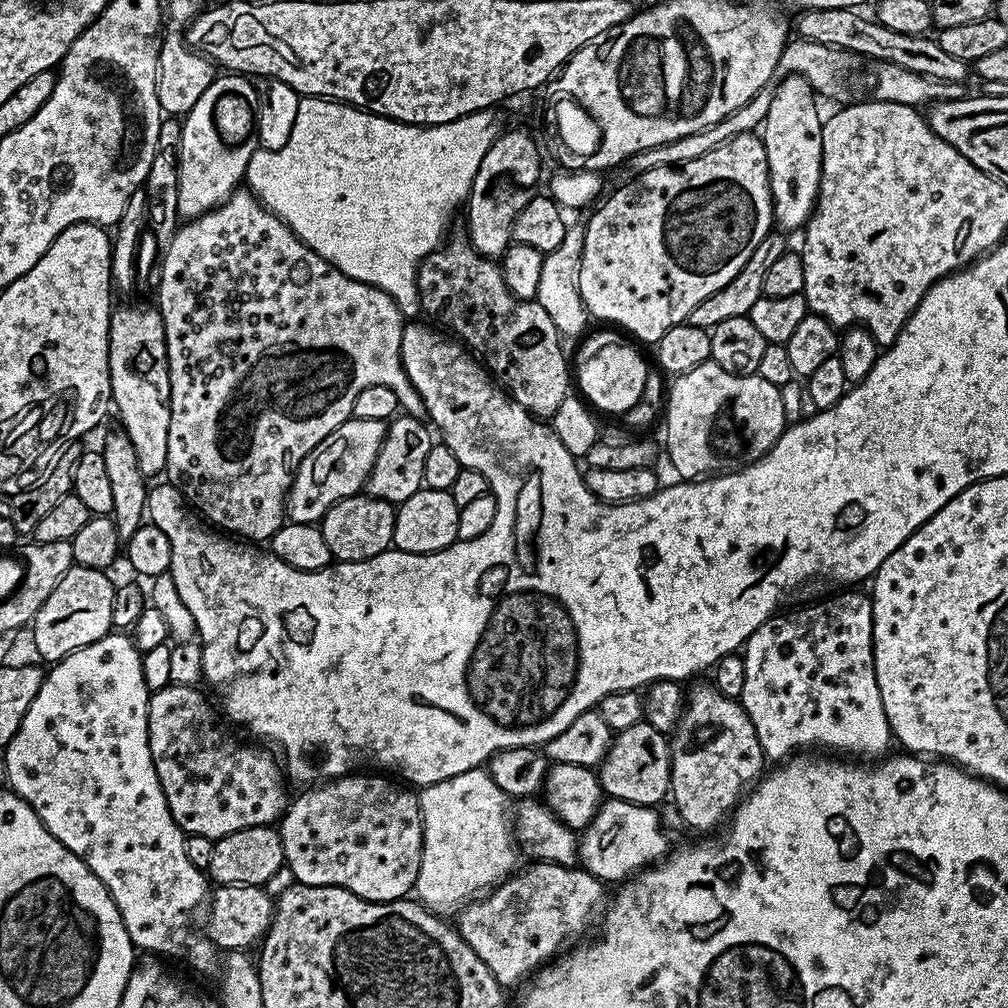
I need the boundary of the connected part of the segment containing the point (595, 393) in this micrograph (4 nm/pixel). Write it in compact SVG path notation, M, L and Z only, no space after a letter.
M616 330L604 331L608 332L583 337L584 345L577 350L576 360L574 356L574 380L580 383L579 395L593 409L623 414L636 405L638 398L642 398L650 365L644 361L643 354L635 348L637 345L631 339Z

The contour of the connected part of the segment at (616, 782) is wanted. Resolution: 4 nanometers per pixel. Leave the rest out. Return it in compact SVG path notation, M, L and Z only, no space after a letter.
M641 722L622 730L613 739L598 766L605 797L635 804L660 806L669 799L672 787L672 745L669 737L654 726Z

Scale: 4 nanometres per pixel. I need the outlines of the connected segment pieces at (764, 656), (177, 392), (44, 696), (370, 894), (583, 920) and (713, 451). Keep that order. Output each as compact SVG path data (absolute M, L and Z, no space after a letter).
M840 590L835 594L829 595L827 598L821 599L819 602L809 603L807 606L797 607L795 610L785 611L783 614L777 614L771 616L766 622L762 622L762 626L758 626L758 630L754 630L754 634L750 634L750 638L744 644L742 649L742 659L744 661L744 673L746 678L742 681L742 694L738 697L740 705L744 707L744 712L750 718L750 722L754 722L754 734L758 734L758 742L762 746L765 757L772 762L783 762L797 754L803 753L805 750L816 750L812 748L833 748L833 753L844 754L840 752L853 752L853 757L864 758L860 756L876 756L872 758L880 758L889 751L888 743L893 743L894 737L892 734L892 727L888 725L888 719L886 718L886 710L882 706L882 694L878 690L878 678L876 677L876 671L874 670L874 618L872 617L872 597L865 594L860 590Z
M237 190L217 208L211 208L202 216L185 219L172 236L170 246L163 249L162 259L158 264L158 276L159 272L158 307L166 330L170 370L170 428L167 439L166 480L183 494L185 501L209 525L219 526L225 533L237 532L248 540L271 541L276 531L286 523L288 491L297 466L302 462L302 458L306 458L306 454L310 454L310 450L314 450L314 446L318 446L318 442L322 442L331 432L338 430L342 422L352 419L354 402L358 394L362 394L362 390L370 386L390 386L390 390L394 390L398 398L401 409L407 415L417 418L425 415L422 398L418 390L414 390L402 362L402 334L406 317L390 298L390 294L366 282L358 282L342 274L334 265L326 263L318 254L314 254L314 250L310 250L310 246L306 246L296 237L290 226L286 226L269 208L259 203L251 191Z
M111 632L98 642L86 646L82 650L74 650L70 655L63 656L51 665L50 671L45 675L38 694L34 694L34 702L30 702L30 710L26 710L26 718L22 718L22 726L18 726L18 734L3 749L4 772L8 776L7 787L16 795L22 797L27 804L35 810L40 821L54 834L62 846L70 849L75 856L86 862L88 869L96 875L112 895L112 901L118 906L122 914L122 922L126 926L126 934L130 934L132 947L144 954L155 954L157 957L173 956L176 960L185 960L196 972L212 972L218 968L218 949L211 940L198 937L192 933L188 925L188 912L192 912L200 903L205 903L204 880L206 876L201 869L196 868L186 858L186 833L174 822L170 814L170 806L166 806L166 794L162 794L162 782L158 782L158 774L154 770L154 762L148 745L148 698L149 690L142 678L142 653L136 646L136 641L131 635L122 632Z
M384 774L338 776L335 780L309 787L304 790L308 792L289 803L288 811L279 821L278 831L282 838L284 863L293 871L295 883L310 886L333 884L374 902L403 900L415 889L424 845L420 797L411 787L387 778L392 779Z
M532 862L527 866L529 868L521 867L513 872L507 880L503 880L487 894L465 904L458 913L460 937L472 947L478 958L482 958L482 962L486 962L486 966L490 966L494 978L508 990L519 980L527 981L533 973L549 963L565 947L563 944L567 940L582 935L596 903L605 899L605 881L585 872L579 866L567 868L561 864L543 862Z
M714 363L703 364L702 366L694 366L694 370L690 370L686 374L675 377L671 381L670 387L666 392L666 419L664 424L664 444L668 447L668 460L672 463L672 468L677 472L681 481L699 480L709 476L715 476L721 472L734 472L745 468L747 464L758 462L758 458L762 458L774 446L774 442L778 442L778 438L783 434L786 427L786 419L784 420L784 400L780 397L781 389L770 382L764 381L759 375L755 376L739 376L738 374L730 374L726 370L722 370L722 366Z

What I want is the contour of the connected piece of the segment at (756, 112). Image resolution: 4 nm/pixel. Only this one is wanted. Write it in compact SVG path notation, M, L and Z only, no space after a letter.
M799 38L791 39L783 48L782 54L779 55L778 63L774 66L774 71L770 74L770 79L762 86L758 94L746 102L734 112L716 123L714 126L700 131L698 134L687 135L686 138L680 139L678 142L668 143L662 147L651 148L648 151L640 151L636 155L632 155L628 161L625 161L622 173L625 179L632 179L640 175L642 172L657 168L662 165L675 166L686 161L693 160L702 154L709 153L710 150L719 145L725 144L730 138L736 137L738 134L751 132L759 129L765 120L768 110L770 110L771 100L774 99L775 91L778 86L785 81L788 76L804 76L810 82L812 91L821 99L828 98L834 101L834 104L851 103L854 96L850 88L848 80L852 70L854 58L851 53L845 52L844 49L824 46L822 43L813 40L802 40Z

